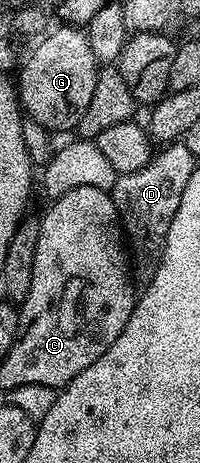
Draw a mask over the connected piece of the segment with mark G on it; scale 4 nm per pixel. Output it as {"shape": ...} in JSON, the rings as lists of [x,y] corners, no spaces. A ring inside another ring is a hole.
{"shape":[[[75,25],[62,26],[56,31],[48,30],[38,40],[40,43],[24,61],[17,78],[17,94],[22,110],[51,133],[80,126],[101,70],[93,57],[93,49],[89,49],[86,30]]]}

